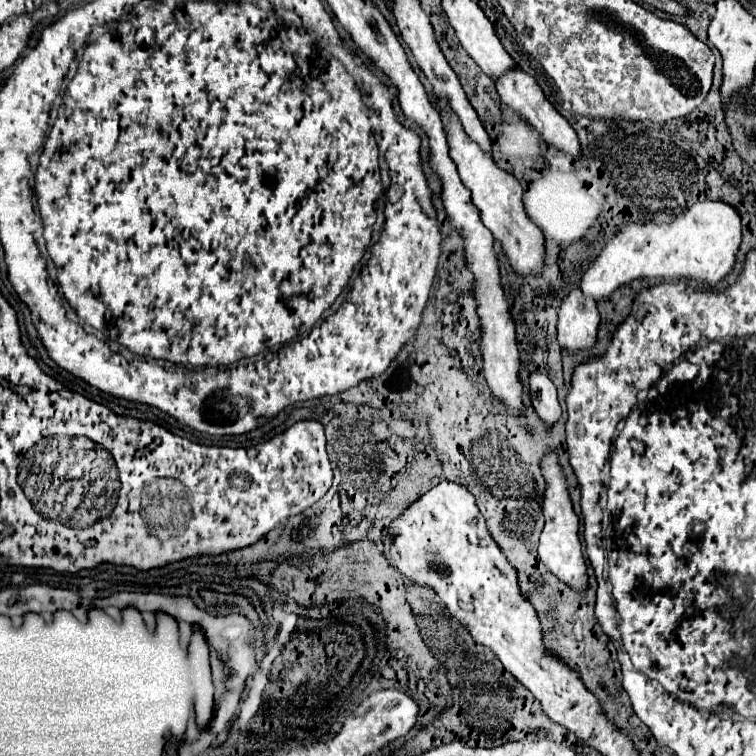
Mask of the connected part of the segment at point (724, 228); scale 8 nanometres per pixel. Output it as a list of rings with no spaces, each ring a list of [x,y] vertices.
[[[702,201],[692,205],[684,217],[662,225],[626,225],[612,237],[590,269],[584,273],[580,289],[596,301],[608,299],[622,285],[634,279],[686,279],[716,285],[732,273],[742,241],[742,223],[734,207],[722,201]]]

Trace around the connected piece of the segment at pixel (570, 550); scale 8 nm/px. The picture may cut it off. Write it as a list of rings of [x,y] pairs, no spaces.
[[[554,453],[546,455],[546,459],[542,459],[542,473],[546,477],[546,495],[544,495],[544,531],[540,535],[540,545],[538,545],[538,555],[542,559],[542,563],[564,583],[568,585],[574,593],[584,595],[588,589],[588,573],[586,573],[586,561],[582,557],[580,551],[580,541],[578,541],[578,517],[572,509],[572,501],[568,497],[566,491],[566,479],[560,471],[558,459]]]

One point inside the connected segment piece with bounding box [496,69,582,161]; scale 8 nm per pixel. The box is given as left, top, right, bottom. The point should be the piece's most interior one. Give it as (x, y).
(519, 91)

